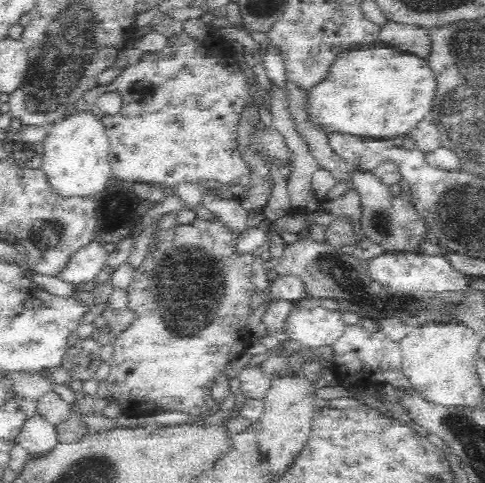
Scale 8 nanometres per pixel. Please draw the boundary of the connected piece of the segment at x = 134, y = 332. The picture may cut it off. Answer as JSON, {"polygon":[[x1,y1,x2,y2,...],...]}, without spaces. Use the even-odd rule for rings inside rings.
{"polygon":[[217,217,212,220,194,219,192,223,179,225,168,230,159,230,156,234,159,240,157,249,146,256,141,265,134,270,130,286,130,304,129,309,136,314,134,322,123,332,114,337,113,356,109,360,111,367,108,378,104,381,107,388,111,391,111,398,119,402,124,414,129,417,142,417,145,414,154,412,184,412,190,416,198,418,208,418,216,412,220,412,222,402,217,402,210,395,213,383,221,376,230,363,241,362,246,359,246,344,250,344,250,333,248,329,248,318,254,312,253,302,255,299,256,288,252,284,252,263,255,253,246,253,236,256,232,253,232,248,238,240,241,240,240,232,231,231]]}

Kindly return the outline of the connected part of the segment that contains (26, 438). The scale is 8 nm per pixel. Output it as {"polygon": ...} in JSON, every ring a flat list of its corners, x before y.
{"polygon":[[37,414,24,423,22,432,14,443,24,450,27,461,42,458,60,445,56,428,44,423]]}

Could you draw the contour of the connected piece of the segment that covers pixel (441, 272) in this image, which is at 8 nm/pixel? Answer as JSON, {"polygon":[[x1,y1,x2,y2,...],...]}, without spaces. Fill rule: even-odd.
{"polygon":[[383,254,374,257,366,266,370,278,392,292,460,291,465,290,467,284,467,276,457,271,446,256]]}

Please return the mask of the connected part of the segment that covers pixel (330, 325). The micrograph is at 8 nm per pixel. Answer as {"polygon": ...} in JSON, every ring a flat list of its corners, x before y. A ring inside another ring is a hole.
{"polygon":[[310,303,306,309,293,310,284,326,284,336,303,347,333,346,340,340,348,325,342,319,344,312,326,310,318,303]]}

